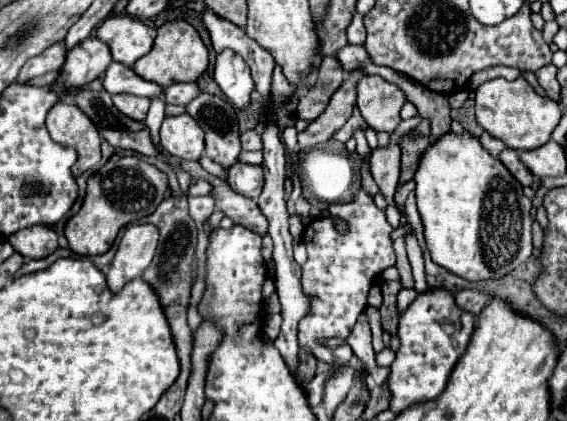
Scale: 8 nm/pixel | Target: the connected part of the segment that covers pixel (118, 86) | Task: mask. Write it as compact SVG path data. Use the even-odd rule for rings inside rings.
M112 62L108 66L108 70L104 72L104 88L110 94L134 94L134 96L144 96L144 98L162 98L164 96L164 88L160 84L148 82L140 76L136 76L136 72L124 64L116 64Z

